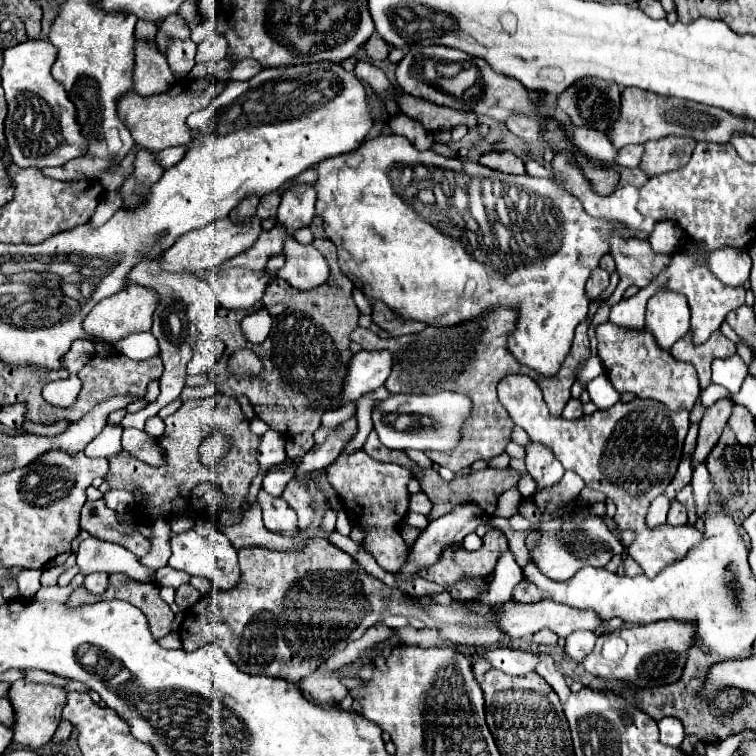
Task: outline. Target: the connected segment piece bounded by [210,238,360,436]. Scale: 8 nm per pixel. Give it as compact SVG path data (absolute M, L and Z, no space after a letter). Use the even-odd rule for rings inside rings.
M316 238L312 244L320 252L324 252L324 258L328 260L328 284L302 292L292 288L286 280L270 280L268 288L264 290L264 296L258 302L258 306L264 306L274 320L270 336L264 340L264 344L250 344L244 338L244 332L240 328L240 320L244 318L242 310L218 310L220 338L226 342L224 358L218 360L210 372L210 376L216 380L218 392L226 396L244 394L254 406L256 416L264 420L272 430L278 430L284 436L306 430L314 432L316 424L320 424L322 412L308 412L302 406L304 394L306 398L310 398L322 392L324 396L334 398L340 392L344 374L348 370L348 362L352 358L352 352L348 348L348 334L358 326L360 316L352 300L354 286L350 278L346 278L338 268L336 246L326 238ZM236 350L252 350L256 356L260 356L264 372L260 372L260 376L236 376L234 372L230 372L228 356L232 356L232 352Z

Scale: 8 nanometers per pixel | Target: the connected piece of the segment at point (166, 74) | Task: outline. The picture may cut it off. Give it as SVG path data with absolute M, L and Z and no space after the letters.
M136 38L136 68L132 70L132 82L140 96L166 92L168 86L174 84L174 76L156 42Z

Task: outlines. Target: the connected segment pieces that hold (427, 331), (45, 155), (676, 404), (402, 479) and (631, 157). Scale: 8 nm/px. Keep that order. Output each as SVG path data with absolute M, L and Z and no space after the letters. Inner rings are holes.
M496 308L496 312L488 312L486 316L452 326L452 328L424 328L422 332L410 336L382 339L372 334L368 328L356 328L350 334L352 342L358 342L362 350L390 350L392 352L392 374L386 380L386 390L390 394L436 394L440 390L460 392L472 400L472 412L468 420L462 424L462 440L452 452L428 452L432 462L438 466L446 466L452 472L460 472L462 468L472 466L476 460L490 460L504 452L510 442L514 422L508 412L502 408L496 396L496 384L508 374L526 374L536 380L544 394L544 402L552 416L562 416L566 402L570 400L570 388L576 380L578 366L590 356L588 342L588 322L582 322L576 330L574 344L570 354L566 356L560 372L552 378L544 378L538 372L518 364L514 356L506 350L508 334L514 330L516 312L512 308Z
M28 40L4 50L2 86L8 100L6 140L12 162L20 168L62 166L84 154L84 138L76 122L76 108L68 100L64 86L50 74L54 60L56 48L48 40ZM38 120L40 128L36 130Z
M604 322L596 326L596 338L604 372L618 392L632 392L638 398L658 400L674 412L680 408L692 410L700 394L696 368L692 368L692 364L678 362L670 352L660 352L648 330L630 330L612 322Z
M356 450L330 464L326 476L338 498L342 498L342 508L348 512L348 518L366 534L362 542L364 550L370 552L386 572L398 572L408 554L408 544L402 540L400 528L408 514L408 482L414 478L412 470L372 460L364 450Z
M624 146L618 150L618 156L616 156L616 164L618 166L624 166L624 168L636 168L636 164L640 162L644 154L644 148L642 146Z

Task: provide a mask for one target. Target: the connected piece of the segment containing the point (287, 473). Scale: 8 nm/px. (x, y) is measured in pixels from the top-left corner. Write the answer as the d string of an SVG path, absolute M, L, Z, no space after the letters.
M288 458L282 468L268 472L262 482L262 488L270 494L282 494L286 484L292 480L292 472L296 472L296 464L300 464L300 458L292 458L292 460Z

